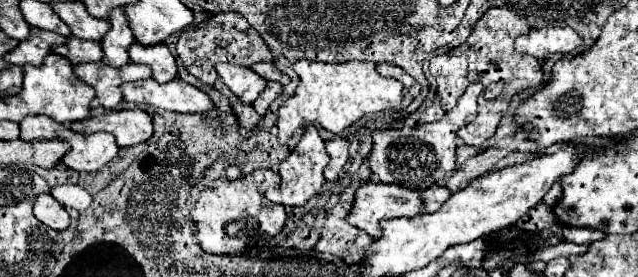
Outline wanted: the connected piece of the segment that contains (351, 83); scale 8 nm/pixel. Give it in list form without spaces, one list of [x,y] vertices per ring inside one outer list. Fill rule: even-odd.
[[[301,59],[293,65],[293,69],[301,81],[295,95],[285,99],[277,113],[281,145],[285,145],[287,139],[299,127],[307,127],[307,125],[321,125],[333,135],[339,135],[345,129],[349,129],[353,123],[357,123],[363,115],[395,109],[401,105],[403,99],[403,83],[397,79],[381,77],[375,69],[375,63],[367,63],[367,61],[319,63],[319,61]]]

